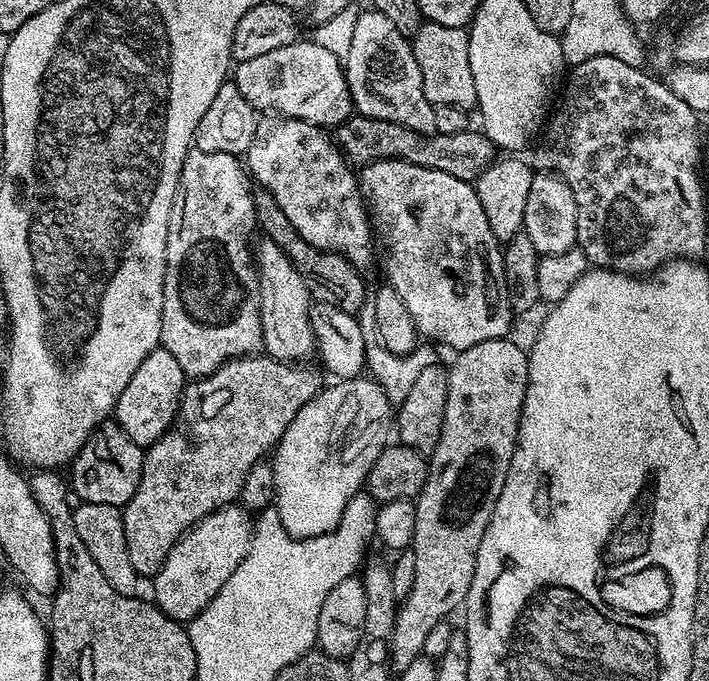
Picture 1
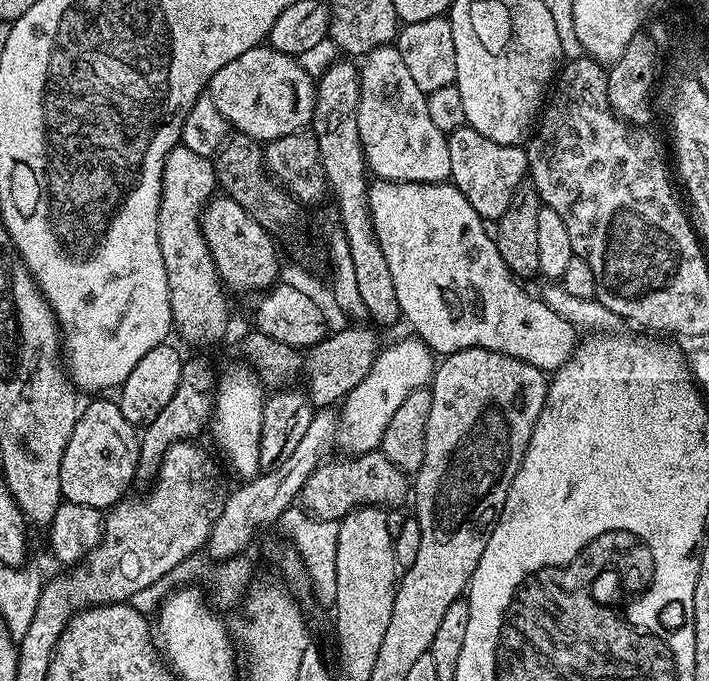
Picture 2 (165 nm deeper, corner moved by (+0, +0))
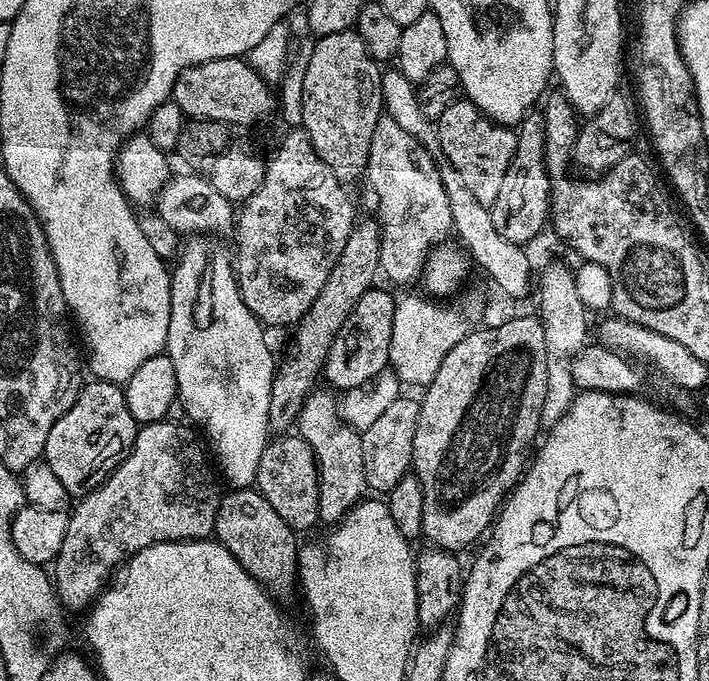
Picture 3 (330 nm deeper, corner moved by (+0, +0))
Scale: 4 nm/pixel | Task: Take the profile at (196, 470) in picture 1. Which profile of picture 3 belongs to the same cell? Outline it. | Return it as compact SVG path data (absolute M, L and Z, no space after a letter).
M373 286L358 298L358 306L354 306L352 315L346 318L338 338L330 346L330 354L324 363L323 379L329 380L336 390L347 390L354 386L362 386L362 382L370 382L378 373L389 367L390 334L394 331L394 310L397 297L391 296L384 288Z

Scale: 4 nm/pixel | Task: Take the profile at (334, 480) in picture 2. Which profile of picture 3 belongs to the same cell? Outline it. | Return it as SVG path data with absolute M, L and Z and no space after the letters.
M286 434L269 441L262 452L255 487L294 530L317 527L320 475L316 472L316 456L300 435Z

